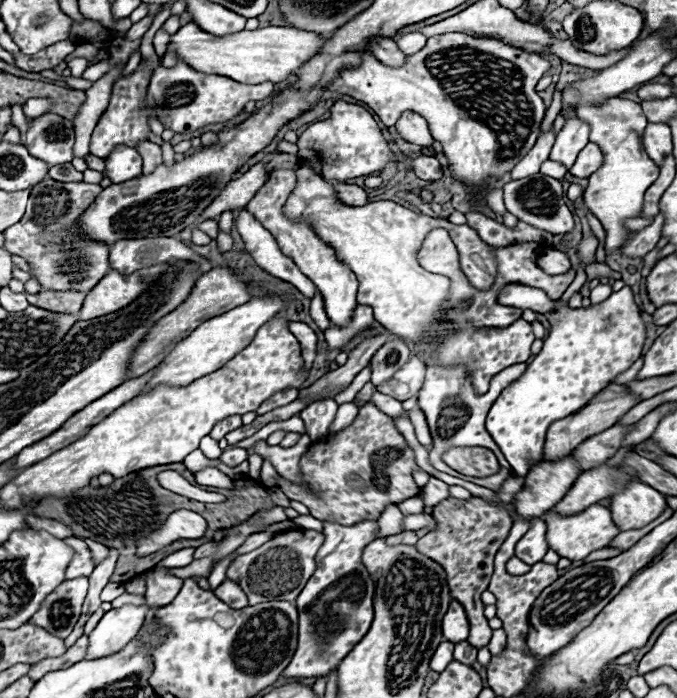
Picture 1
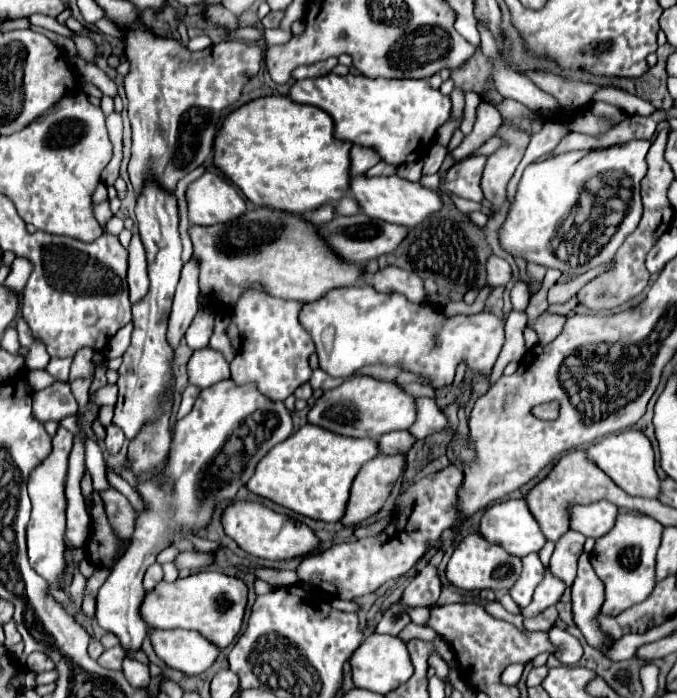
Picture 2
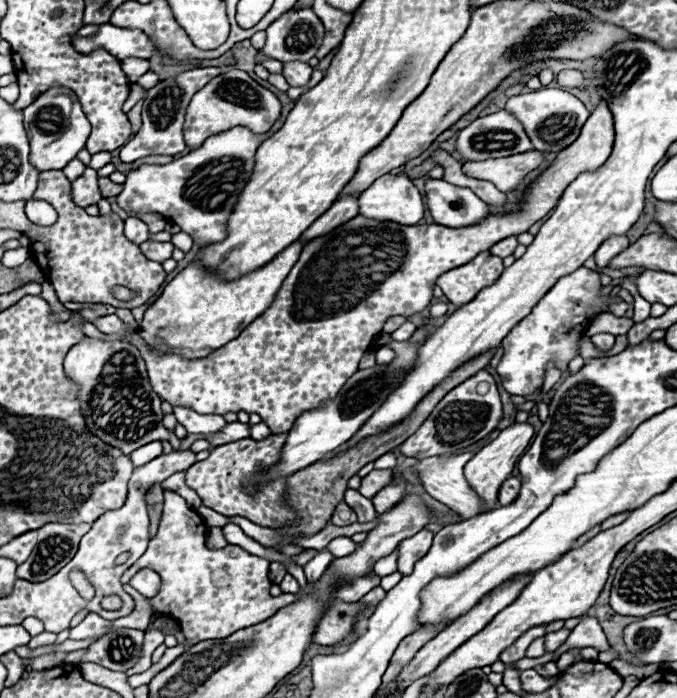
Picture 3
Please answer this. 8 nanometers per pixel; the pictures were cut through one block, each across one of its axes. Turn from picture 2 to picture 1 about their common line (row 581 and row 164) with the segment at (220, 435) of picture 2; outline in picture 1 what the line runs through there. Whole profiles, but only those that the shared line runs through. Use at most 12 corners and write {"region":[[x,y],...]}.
{"region":[[114,148],[106,162],[112,182],[142,174],[142,158],[134,148]]}

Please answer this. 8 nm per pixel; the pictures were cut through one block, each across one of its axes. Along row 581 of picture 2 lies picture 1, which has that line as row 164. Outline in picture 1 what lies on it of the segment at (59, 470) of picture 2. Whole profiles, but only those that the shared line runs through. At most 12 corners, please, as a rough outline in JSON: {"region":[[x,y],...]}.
{"region":[[42,114],[26,132],[26,148],[48,168],[74,158],[72,122]]}

